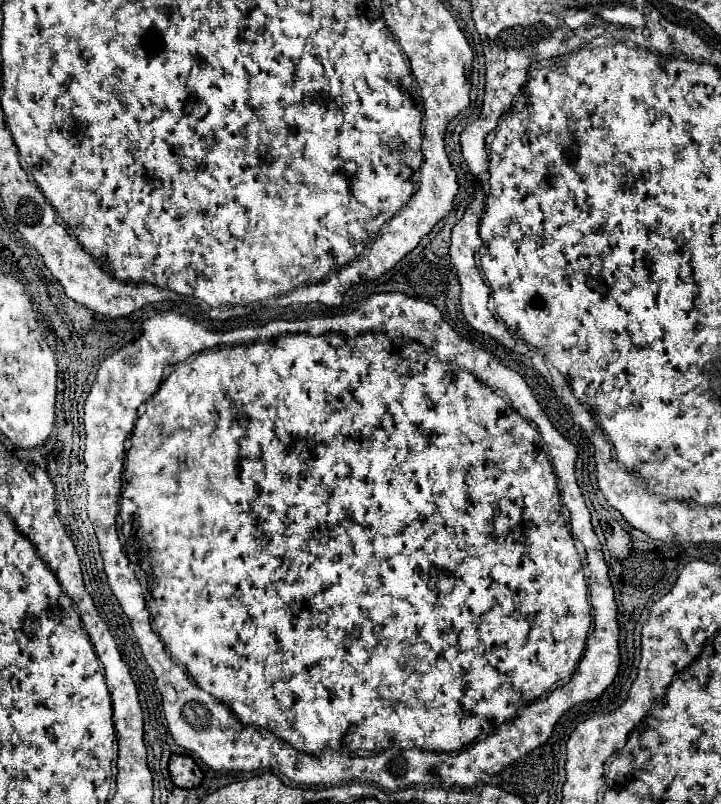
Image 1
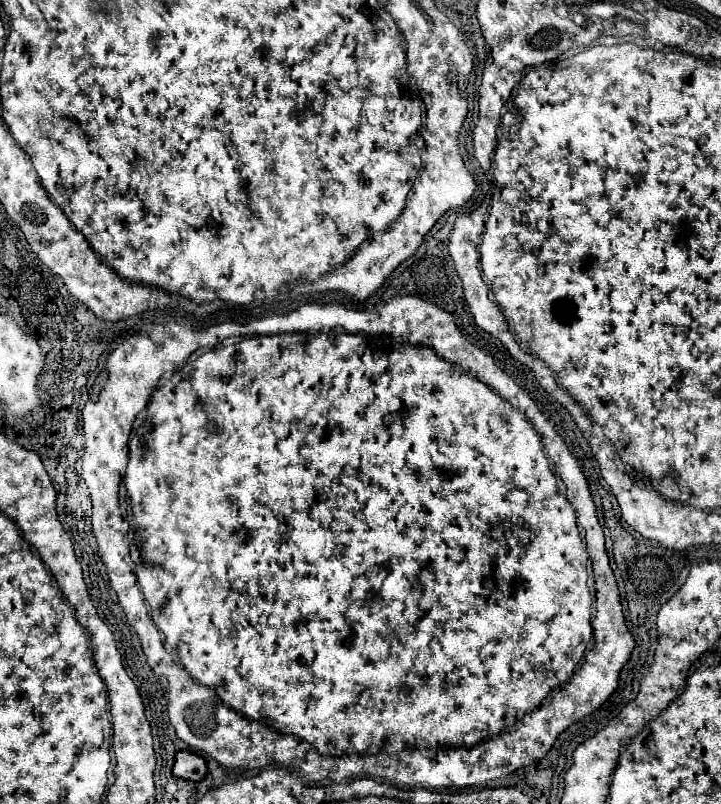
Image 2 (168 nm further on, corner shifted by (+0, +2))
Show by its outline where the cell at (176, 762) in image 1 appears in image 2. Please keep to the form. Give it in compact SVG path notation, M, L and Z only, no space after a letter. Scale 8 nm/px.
M179 751L175 757L173 775L189 781L201 781L207 775L207 763L193 751Z

